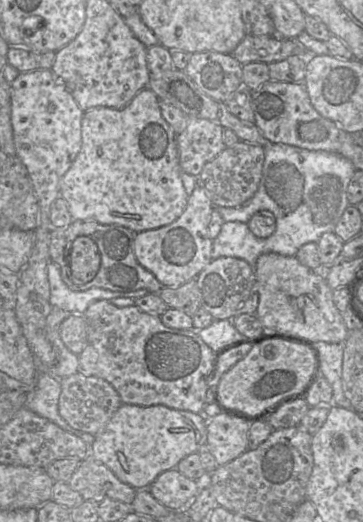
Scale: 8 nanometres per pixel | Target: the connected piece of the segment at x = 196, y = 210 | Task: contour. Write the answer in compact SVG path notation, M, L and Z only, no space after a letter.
M198 184L189 195L183 213L172 223L134 236L134 254L138 263L150 271L163 287L178 287L192 279L212 261L212 239L208 226L213 204L206 190Z

